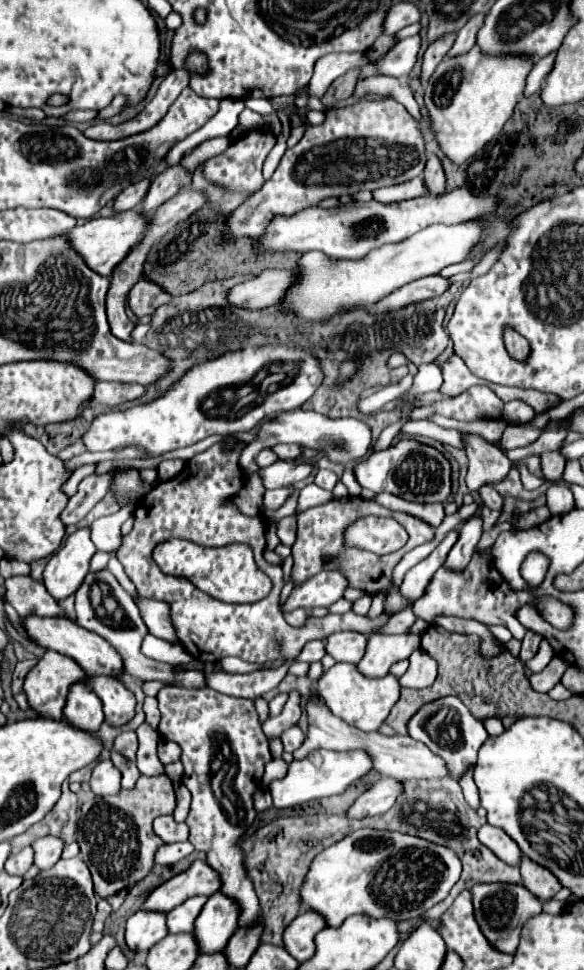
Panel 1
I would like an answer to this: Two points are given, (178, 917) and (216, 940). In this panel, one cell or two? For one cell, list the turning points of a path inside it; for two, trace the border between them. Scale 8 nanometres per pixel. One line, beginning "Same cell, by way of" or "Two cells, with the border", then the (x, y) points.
Two cells, with the border (192, 932), (194, 928), (194, 921), (196, 920), (196, 917), (198, 917), (198, 915), (200, 914), (202, 907), (204, 907), (206, 901), (209, 898)

